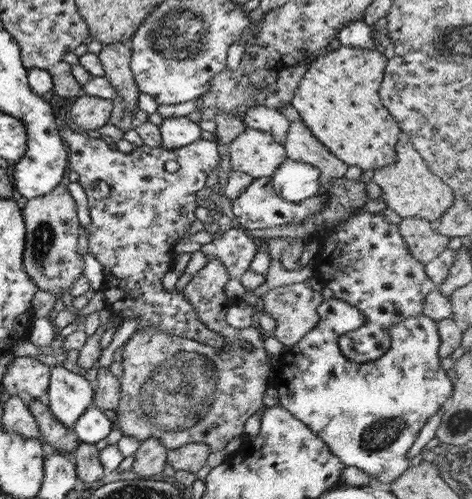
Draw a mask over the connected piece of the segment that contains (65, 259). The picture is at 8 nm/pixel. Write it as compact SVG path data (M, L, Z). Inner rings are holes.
M62 184L54 187L47 195L27 199L21 209L25 226L25 243L22 253L22 268L37 290L53 293L59 304L61 295L83 273L83 258L77 254L77 229L75 202Z

